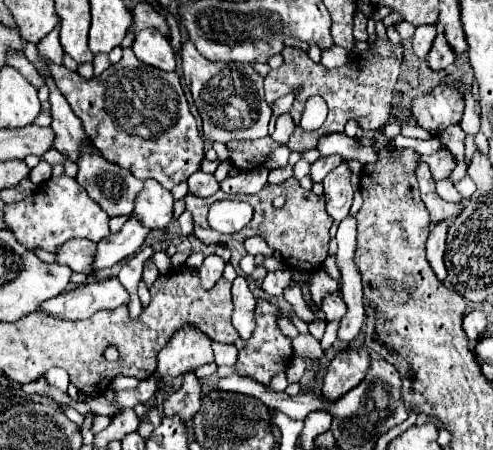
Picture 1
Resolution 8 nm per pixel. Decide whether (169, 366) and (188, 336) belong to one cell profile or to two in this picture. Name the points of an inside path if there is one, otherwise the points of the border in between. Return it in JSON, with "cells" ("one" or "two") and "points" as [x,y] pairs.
{"cells":"one","points":[[184,350]]}

